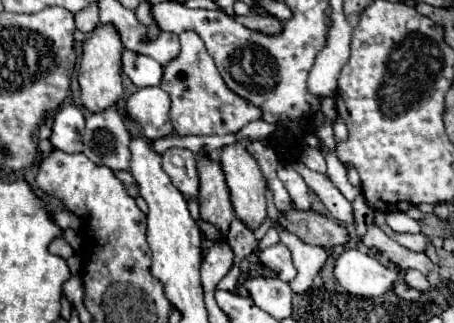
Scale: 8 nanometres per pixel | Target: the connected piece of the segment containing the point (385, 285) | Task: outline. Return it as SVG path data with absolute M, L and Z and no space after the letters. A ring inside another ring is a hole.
M344 250L336 260L336 280L356 296L382 296L394 290L398 272L360 250Z

